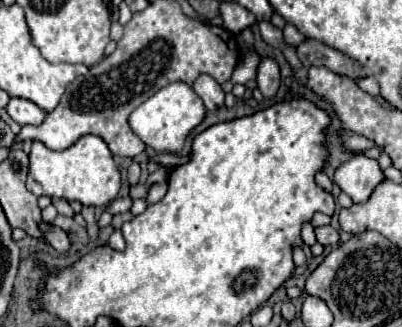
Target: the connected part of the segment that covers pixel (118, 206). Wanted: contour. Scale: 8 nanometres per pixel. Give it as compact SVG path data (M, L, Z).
M123 197L123 199L115 199L115 201L107 207L107 211L113 213L113 215L117 215L117 213L125 213L125 211L129 211L131 205L133 205L133 199L131 199L131 197Z

